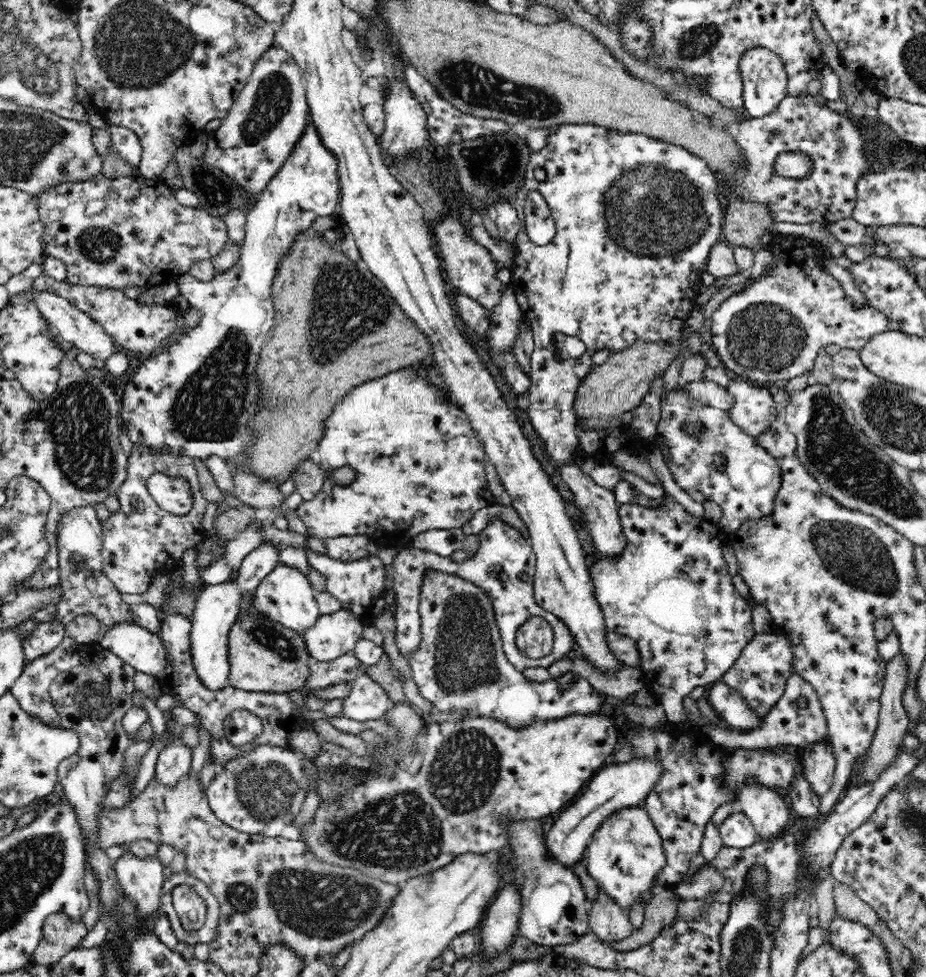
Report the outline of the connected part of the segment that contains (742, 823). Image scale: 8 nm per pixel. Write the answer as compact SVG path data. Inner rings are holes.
M740 810L731 813L719 826L724 847L746 848L756 843L757 832L752 821Z

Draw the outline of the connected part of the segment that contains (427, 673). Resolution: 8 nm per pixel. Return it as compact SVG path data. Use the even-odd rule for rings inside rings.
M428 572L424 577L419 594L419 615L421 620L420 644L407 656L412 668L412 680L419 693L440 712L456 712L455 716L494 717L510 727L527 727L536 720L557 719L572 713L599 712L606 704L607 694L596 691L588 680L574 674L573 681L566 690L560 691L558 677L550 677L539 683L531 681L507 659L503 651L501 636L493 616L491 600L487 592L468 580L452 577L446 573ZM467 709L470 714L463 714Z

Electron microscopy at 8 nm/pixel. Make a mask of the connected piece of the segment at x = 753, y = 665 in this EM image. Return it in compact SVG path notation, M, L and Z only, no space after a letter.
M772 630L768 633L755 633L752 640L744 647L734 666L726 676L730 688L737 690L741 698L746 701L760 720L760 726L768 713L783 695L785 684L792 675L791 660L793 657L792 645L784 635Z

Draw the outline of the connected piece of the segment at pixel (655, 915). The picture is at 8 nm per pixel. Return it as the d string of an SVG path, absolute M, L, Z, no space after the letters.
M671 887L656 889L655 895L644 908L644 924L640 926L640 930L634 928L632 934L625 940L615 944L605 944L611 946L616 952L628 952L651 944L666 926L677 920L677 908L680 901L680 895L676 894Z

